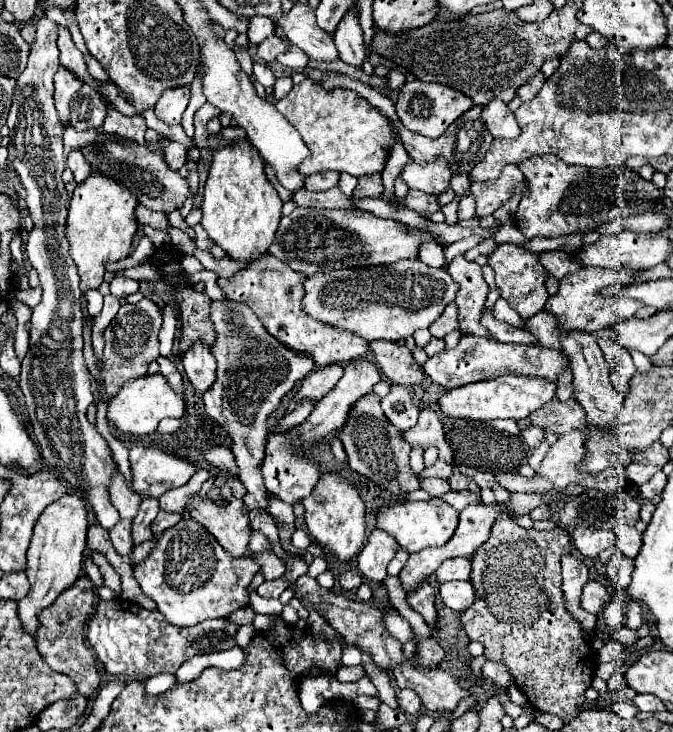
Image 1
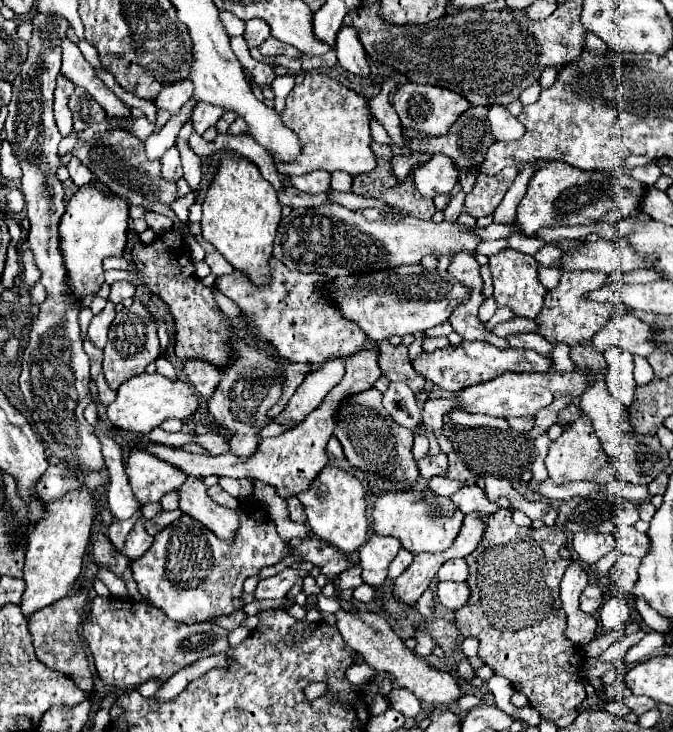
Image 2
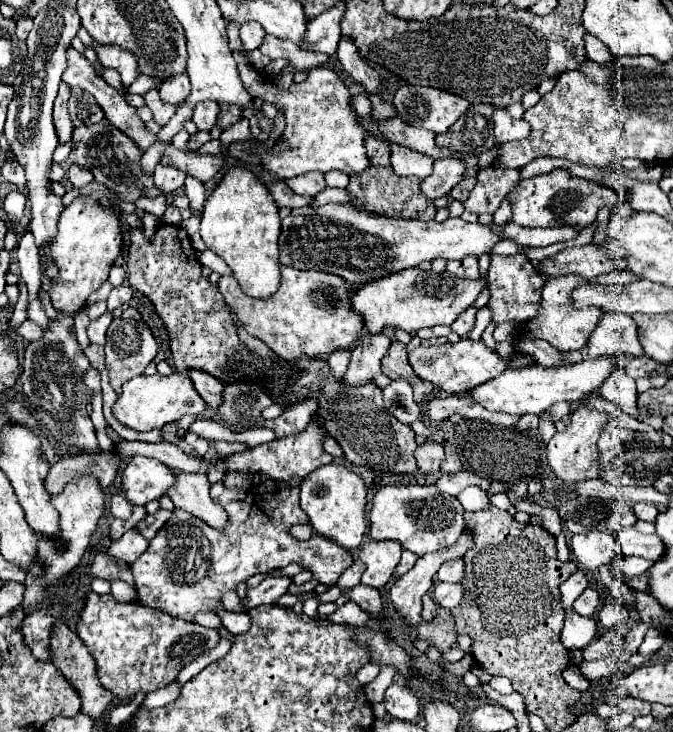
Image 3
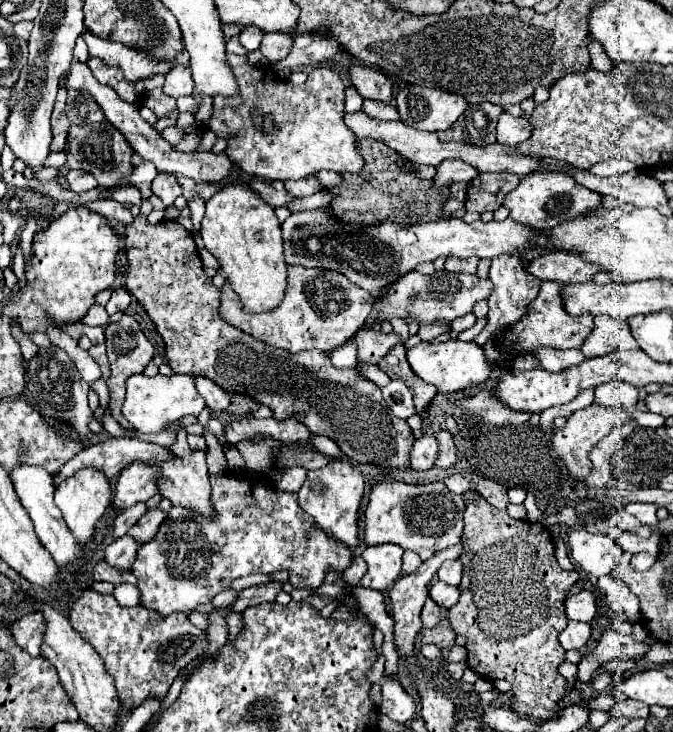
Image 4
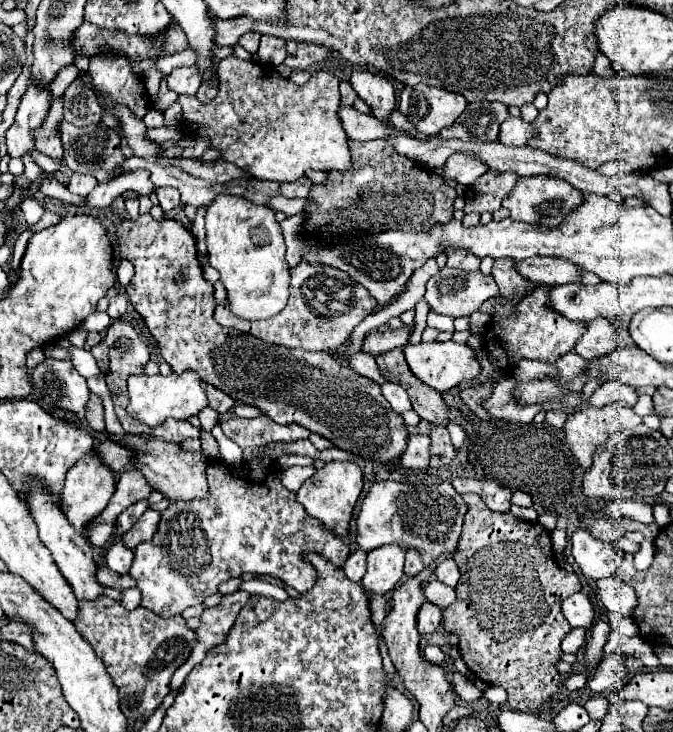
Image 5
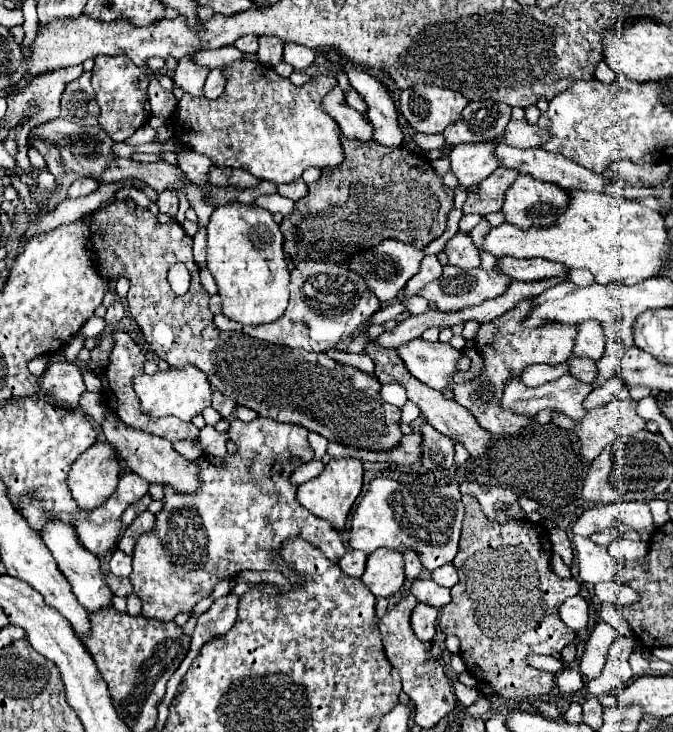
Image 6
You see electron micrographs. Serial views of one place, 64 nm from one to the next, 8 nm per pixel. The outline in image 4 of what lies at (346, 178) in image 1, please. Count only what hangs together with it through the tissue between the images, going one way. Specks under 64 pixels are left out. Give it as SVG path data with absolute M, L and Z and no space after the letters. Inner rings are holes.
M316 172L316 178L322 184L322 188L332 188L332 186L336 186L336 182L342 180L342 176L338 172Z

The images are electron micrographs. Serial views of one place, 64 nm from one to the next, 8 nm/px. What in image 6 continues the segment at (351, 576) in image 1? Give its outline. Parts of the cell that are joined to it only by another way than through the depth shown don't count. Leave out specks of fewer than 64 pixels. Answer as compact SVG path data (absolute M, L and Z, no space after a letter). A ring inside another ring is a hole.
M348 550L340 560L338 560L338 566L348 574L348 576L354 576L354 578L360 578L364 574L364 568L366 568L366 554L364 552L356 552L356 550Z

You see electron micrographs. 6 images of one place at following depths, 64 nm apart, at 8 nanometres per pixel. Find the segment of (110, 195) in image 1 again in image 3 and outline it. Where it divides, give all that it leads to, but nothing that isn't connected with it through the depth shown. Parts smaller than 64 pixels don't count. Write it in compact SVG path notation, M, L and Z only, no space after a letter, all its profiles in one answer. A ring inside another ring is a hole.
M78 196L74 202L64 208L60 220L58 220L58 232L56 236L44 246L44 252L40 252L40 264L42 264L42 286L40 290L50 296L52 306L60 314L74 316L86 306L88 296L98 290L110 274L110 268L114 260L120 256L122 248L122 230L120 230L120 216L116 212L104 210L96 200L88 196ZM46 262L54 262L58 268L58 274L54 278L46 276Z

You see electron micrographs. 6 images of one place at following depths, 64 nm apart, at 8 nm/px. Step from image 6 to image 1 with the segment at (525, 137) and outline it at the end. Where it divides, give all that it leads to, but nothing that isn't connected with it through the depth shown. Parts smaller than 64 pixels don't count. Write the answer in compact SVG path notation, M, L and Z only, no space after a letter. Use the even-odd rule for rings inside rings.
M492 100L482 108L482 120L486 122L494 138L518 138L520 126L508 106L500 100Z

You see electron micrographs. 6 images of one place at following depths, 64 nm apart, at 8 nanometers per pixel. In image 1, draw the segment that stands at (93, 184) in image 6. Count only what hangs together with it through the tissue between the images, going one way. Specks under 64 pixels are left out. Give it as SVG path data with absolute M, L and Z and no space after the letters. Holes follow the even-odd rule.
M72 150L72 152L68 154L68 158L66 158L66 168L72 170L72 174L74 174L74 182L76 182L76 184L84 182L84 180L92 174L92 168L88 168L84 156L80 156L78 150Z

